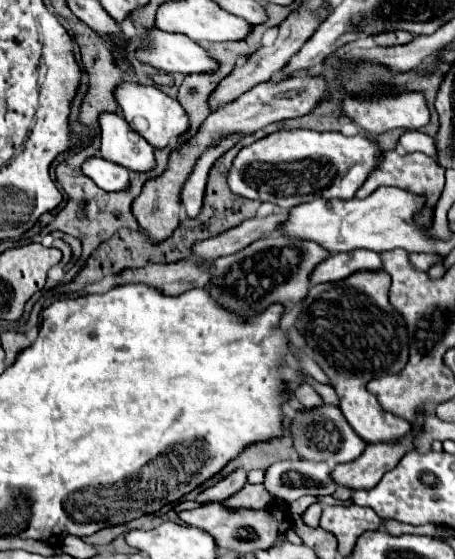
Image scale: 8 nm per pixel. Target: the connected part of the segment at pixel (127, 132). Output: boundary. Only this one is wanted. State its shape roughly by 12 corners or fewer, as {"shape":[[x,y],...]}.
{"shape":[[117,113],[99,115],[101,157],[155,167],[153,147]]}

